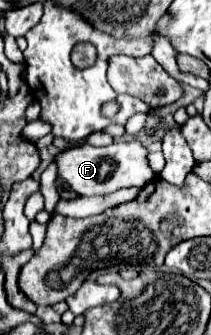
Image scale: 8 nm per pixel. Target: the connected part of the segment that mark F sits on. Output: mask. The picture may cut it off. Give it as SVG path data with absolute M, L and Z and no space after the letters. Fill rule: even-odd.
M138 140L132 142L112 142L110 146L96 148L90 144L64 150L56 156L58 174L70 184L70 188L80 196L106 196L120 188L144 188L156 178L154 170L148 166L148 148Z

